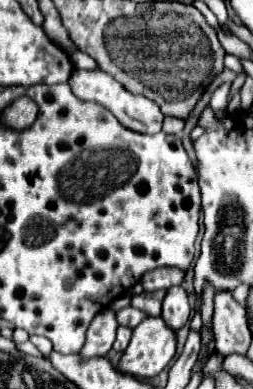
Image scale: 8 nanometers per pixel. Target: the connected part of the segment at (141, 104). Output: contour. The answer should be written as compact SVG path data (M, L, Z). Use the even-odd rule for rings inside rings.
M75 68L71 78L69 78L69 86L71 86L71 92L79 100L91 100L91 102L97 102L97 104L105 106L125 128L129 128L133 132L139 132L139 134L157 134L157 132L161 132L163 116L161 116L161 110L157 108L157 104L149 102L149 98L145 98L145 96L135 96L135 94L127 92L107 72L103 72L99 68L95 68L95 70Z

